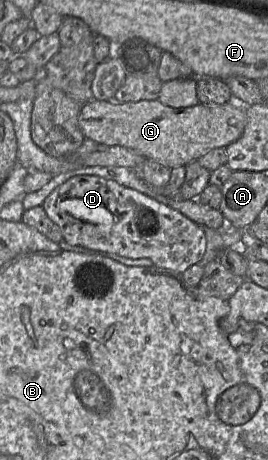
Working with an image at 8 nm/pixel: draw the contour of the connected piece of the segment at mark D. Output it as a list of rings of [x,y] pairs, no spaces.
[[[74,176],[55,188],[41,206],[59,226],[63,241],[71,246],[104,250],[131,259],[148,258],[156,267],[180,273],[200,263],[206,251],[202,226],[165,203],[114,180]]]

